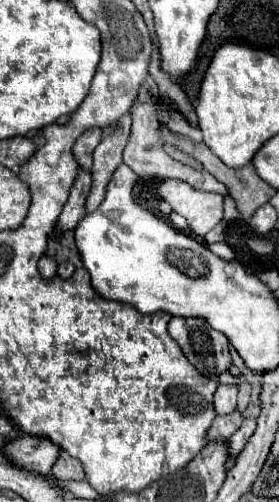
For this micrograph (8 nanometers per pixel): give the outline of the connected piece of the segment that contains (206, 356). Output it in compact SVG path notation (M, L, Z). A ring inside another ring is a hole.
M172 316L168 332L200 374L214 376L230 368L232 360L228 352L228 338L214 330L204 318Z

